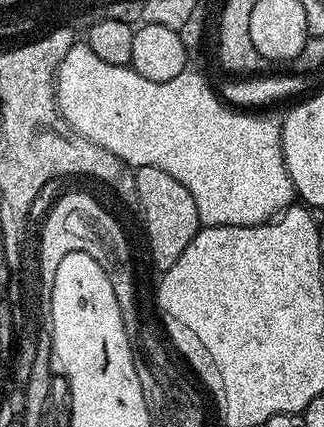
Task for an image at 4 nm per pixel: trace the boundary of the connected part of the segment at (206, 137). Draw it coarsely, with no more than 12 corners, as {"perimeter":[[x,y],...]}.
{"perimeter":[[78,42],[64,121],[178,178],[201,225],[294,200],[281,117],[196,70],[150,82]]}

